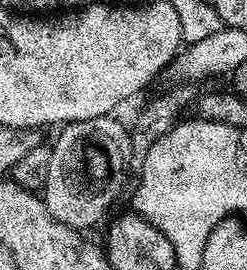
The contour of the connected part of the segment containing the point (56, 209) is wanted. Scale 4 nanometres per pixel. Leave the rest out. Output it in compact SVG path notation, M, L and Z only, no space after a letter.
M115 115L99 116L82 122L63 125L59 129L60 137L56 144L51 145L52 157L50 158L50 174L46 177L46 186L42 193L44 205L66 226L77 230L92 228L108 212L108 207L120 196L124 183L130 175L129 164L131 162L131 138L129 129L116 121Z

